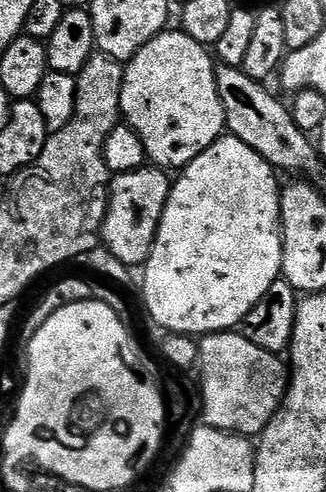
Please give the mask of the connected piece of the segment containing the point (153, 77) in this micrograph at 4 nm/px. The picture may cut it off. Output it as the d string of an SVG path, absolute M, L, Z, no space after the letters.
M165 29L163 34L154 36L150 44L143 46L126 63L120 101L123 121L131 130L138 132L148 153L148 162L160 168L189 166L199 154L206 152L206 148L210 148L210 144L218 141L226 130L223 104L216 87L218 66L209 47L198 44L198 40L185 34L183 29L172 29Z

